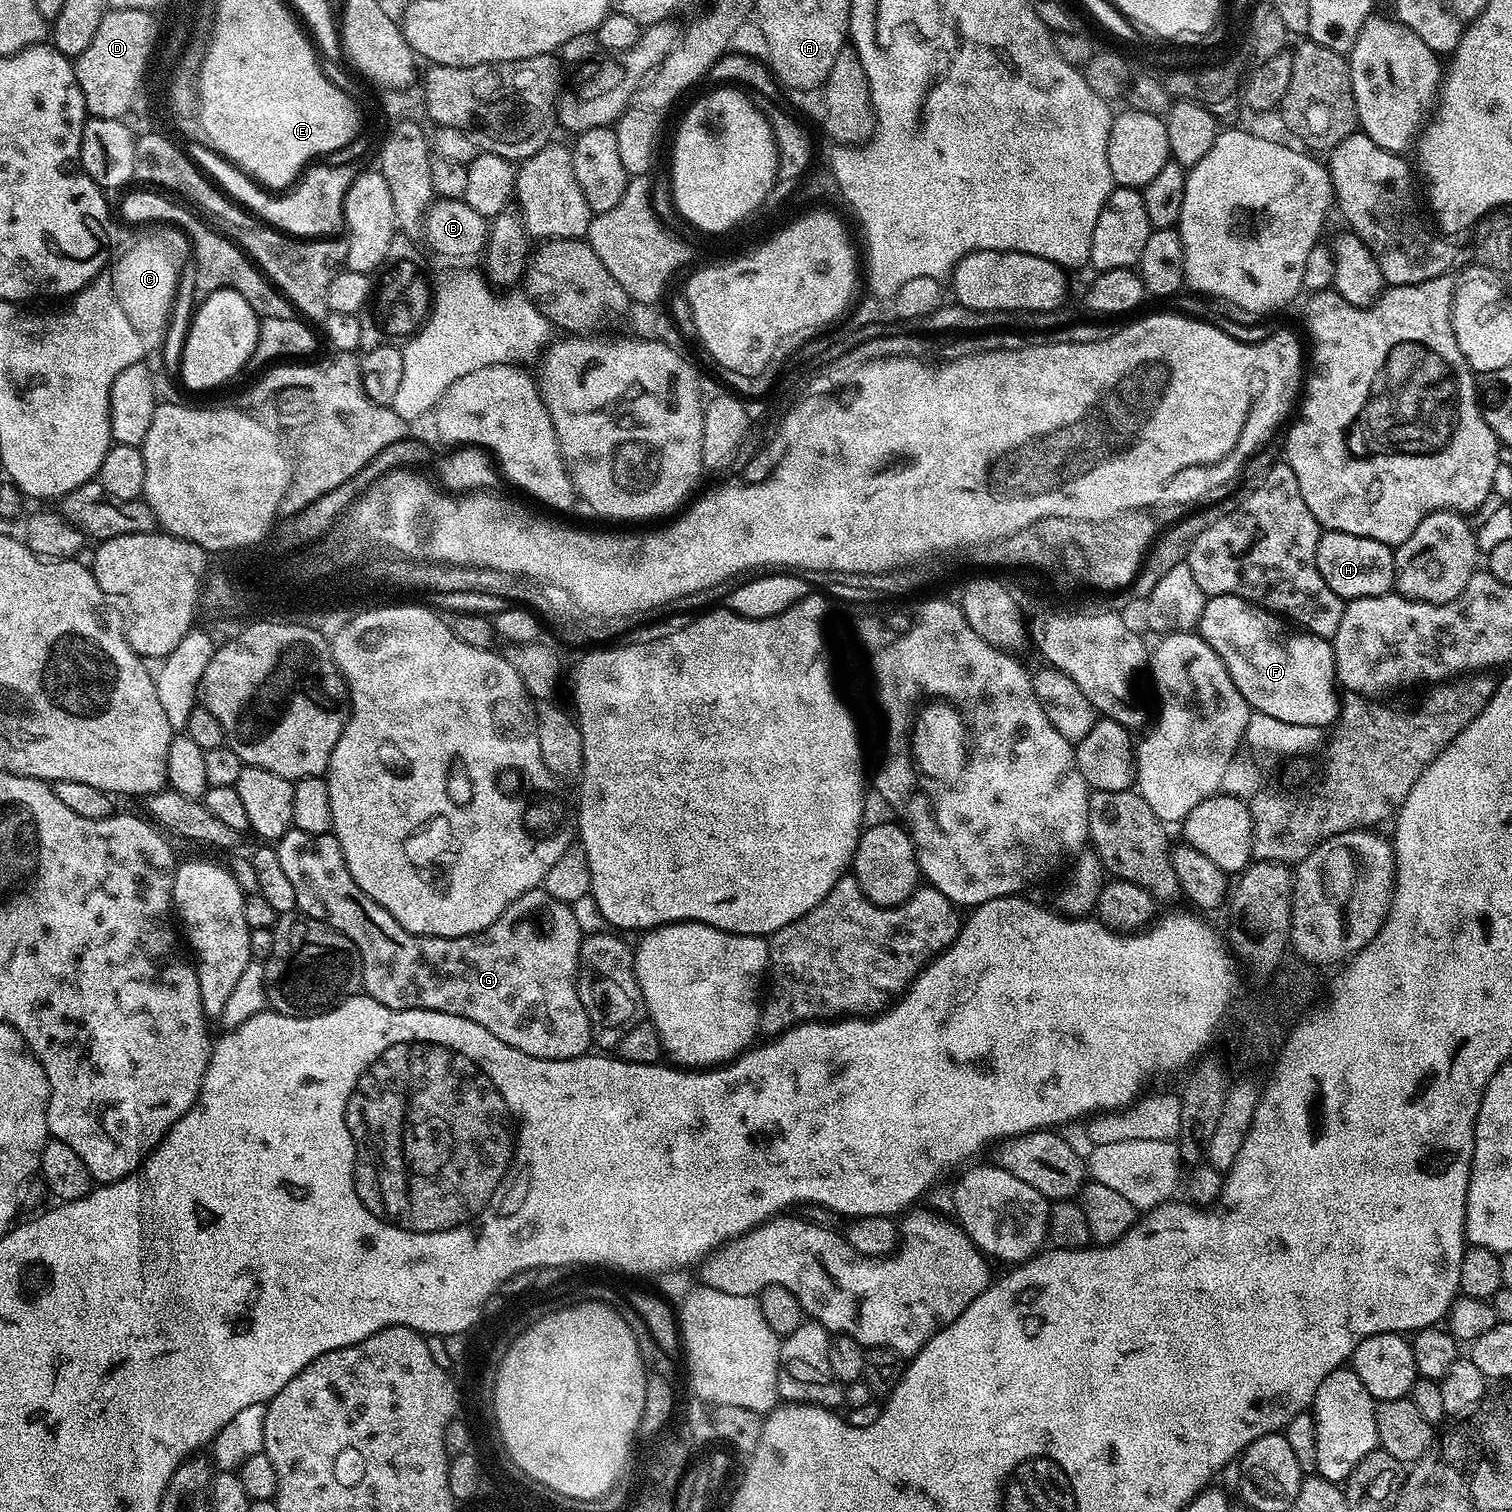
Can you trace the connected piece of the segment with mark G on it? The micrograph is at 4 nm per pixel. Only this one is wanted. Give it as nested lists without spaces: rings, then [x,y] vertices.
[[[291,827],[288,833],[283,836],[275,845],[278,854],[278,862],[282,862],[282,871],[286,878],[290,878],[290,883],[294,885],[294,898],[296,907],[303,915],[320,920],[324,924],[329,924],[334,930],[338,930],[350,942],[354,942],[360,951],[362,966],[364,967],[364,986],[363,991],[367,995],[373,996],[382,1006],[393,1008],[394,1010],[410,1010],[411,1008],[421,1008],[431,1012],[445,1012],[466,1018],[470,1022],[478,1022],[478,1026],[486,1026],[494,1038],[502,1038],[506,1046],[514,1046],[514,1050],[522,1050],[522,1054],[530,1054],[534,1058],[543,1060],[573,1060],[585,1055],[593,1047],[592,1027],[588,1021],[586,1010],[580,1001],[580,989],[578,987],[578,973],[582,967],[580,950],[582,947],[582,935],[580,936],[580,924],[576,921],[576,916],[569,905],[561,900],[556,900],[549,892],[544,891],[543,887],[531,888],[528,892],[523,892],[513,904],[503,912],[500,917],[486,930],[475,932],[469,936],[459,936],[458,938],[446,938],[445,936],[415,936],[410,930],[403,926],[392,917],[382,906],[378,906],[369,898],[366,893],[354,882],[350,870],[346,866],[346,858],[342,854],[342,846],[337,842],[332,832],[326,834],[306,834],[302,830]]]

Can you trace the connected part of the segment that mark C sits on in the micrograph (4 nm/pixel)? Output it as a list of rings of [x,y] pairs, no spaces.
[[[158,224],[148,226],[138,232],[138,241],[130,246],[130,250],[121,253],[118,262],[111,267],[112,303],[120,308],[120,316],[138,316],[138,331],[135,332],[136,340],[140,340],[140,352],[136,352],[136,359],[143,363],[148,354],[159,351],[164,345],[170,320],[170,312],[174,304],[174,296],[178,286],[178,280],[184,270],[184,266],[191,259],[191,241],[186,232],[175,225]]]

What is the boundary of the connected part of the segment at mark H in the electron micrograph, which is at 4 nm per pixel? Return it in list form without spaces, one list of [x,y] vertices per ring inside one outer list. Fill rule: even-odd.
[[[1321,531],[1316,551],[1318,574],[1345,600],[1387,596],[1393,591],[1396,582],[1396,554],[1389,545],[1374,538],[1362,538],[1358,534]]]

